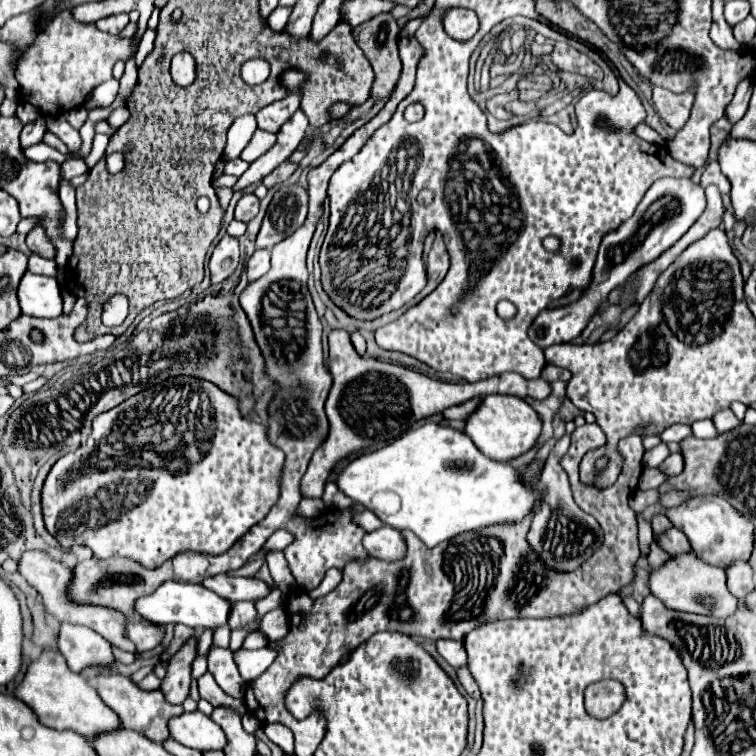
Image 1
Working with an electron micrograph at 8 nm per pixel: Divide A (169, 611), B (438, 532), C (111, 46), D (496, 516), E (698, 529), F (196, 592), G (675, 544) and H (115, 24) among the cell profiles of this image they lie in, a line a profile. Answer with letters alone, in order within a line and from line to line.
A F
B D
C
E
G
H

